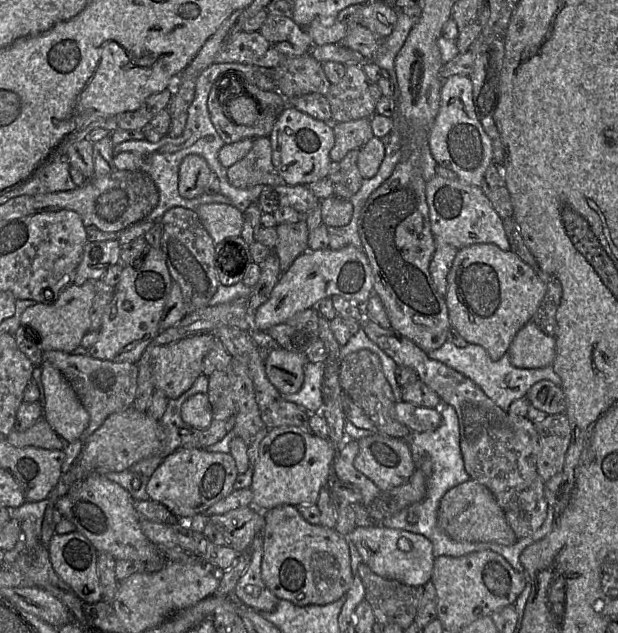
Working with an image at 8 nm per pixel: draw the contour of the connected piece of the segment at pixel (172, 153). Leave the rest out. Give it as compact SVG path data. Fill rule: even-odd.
M213 63L213 64L211 64L209 67L207 67L207 68L200 74L200 76L199 76L199 77L197 78L197 80L196 80L194 99L193 99L192 103L190 104L189 108L187 109L187 115L188 115L188 117L187 117L186 125L185 125L185 128L184 128L183 133L182 133L179 137L177 137L177 138L172 138L172 137L169 137L169 136L165 135L165 136L163 136L163 137L161 138L161 140L159 140L159 141L156 142L156 143L152 143L152 142L149 142L149 141L147 141L147 140L134 140L134 141L125 141L125 142L122 142L122 143L120 143L120 144L114 145L114 147L113 147L113 152L114 152L115 155L116 155L116 154L119 154L119 153L121 153L121 152L137 152L137 153L140 153L140 154L143 154L143 155L147 155L148 157L150 157L150 164L149 164L149 165L145 164L145 167L142 167L142 168L140 169L140 171L146 172L146 173L152 178L152 180L154 181L154 183L155 183L155 185L156 185L156 187L157 187L157 189L158 189L158 191L159 191L159 201L158 201L157 206L156 206L143 220L141 220L141 221L139 221L139 222L136 222L135 224L140 224L140 223L142 223L143 221L159 222L160 219L162 218L162 216L164 215L164 213L165 213L167 210L169 210L169 209L171 209L171 208L174 208L174 207L183 207L183 208L187 208L187 209L190 209L190 210L193 210L193 211L196 212L196 209L197 209L200 205L206 204L206 202L214 202L214 195L208 195L208 194L206 194L206 193L203 193L203 194L201 194L201 195L199 195L199 196L197 196L197 197L195 197L195 198L192 198L192 199L185 199L185 198L183 198L183 197L180 196L180 194L179 194L179 192L178 192L179 166L180 166L180 163L182 162L182 160L183 160L187 155L190 155L190 154L199 155L199 156L201 156L202 158L204 158L204 159L206 160L206 162L207 162L208 166L210 167L211 171L212 171L212 172L218 177L218 179L219 179L219 183L220 183L220 192L219 192L219 193L222 194L222 195L224 195L224 196L226 196L226 197L228 197L228 198L231 200L231 205L234 206L234 207L236 207L240 212L242 212L242 214L244 214L245 210L246 210L252 203L255 203L255 202L258 201L259 196L260 196L260 194L261 194L261 192L263 191L263 189L264 189L265 186L263 186L263 185L256 185L256 186L251 187L251 188L248 188L248 189L240 189L240 188L236 188L236 187L232 186L232 185L228 182L228 179L227 179L227 168L223 167L223 166L221 165L221 163L219 162L219 160L218 160L218 152L219 152L219 150L225 145L225 143L222 141L222 139L221 139L221 138L219 137L219 135L217 134L217 132L216 132L216 130L215 130L215 128L214 128L214 126L213 126L213 124L212 124L212 122L211 122L211 120L210 120L210 115L209 115L208 107L207 107L207 100L208 100L208 96L209 96L209 93L210 93L210 90L211 90L212 86L213 86L215 83L217 83L217 81L218 81L218 83L220 83L221 78L222 78L222 77L226 77L226 75L227 75L227 76L229 77L229 78L227 78L227 79L228 79L228 82L231 82L231 83L232 83L232 86L229 87L229 89L232 90L232 93L230 93L230 95L233 95L232 97L229 97L229 98L228 98L228 99L229 99L229 104L230 104L230 102L235 98L235 96L241 93L241 88L243 88L244 85L254 84L254 75L255 75L255 72L256 72L256 71L260 71L260 70L265 70L265 72L270 72L270 71L271 71L271 69L258 68L258 66L250 66L250 65L246 65L246 64L240 64L240 63Z

